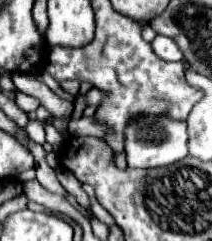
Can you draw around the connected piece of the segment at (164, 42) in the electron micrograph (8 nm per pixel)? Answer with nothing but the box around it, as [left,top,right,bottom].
[151,35,183,62]

